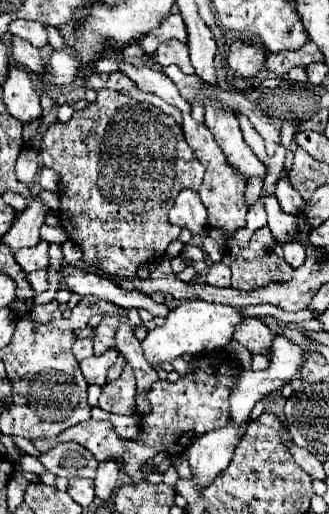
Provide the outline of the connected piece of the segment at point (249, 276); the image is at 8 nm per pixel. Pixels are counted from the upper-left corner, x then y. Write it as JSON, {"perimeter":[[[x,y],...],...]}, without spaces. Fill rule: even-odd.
{"perimeter":[[[264,227],[262,231],[256,231],[246,249],[240,249],[238,245],[228,243],[224,253],[226,253],[224,263],[232,269],[232,289],[236,289],[236,291],[250,293],[258,287],[264,287],[266,283],[272,283],[272,281],[274,283],[284,283],[284,281],[292,279],[294,269],[284,261],[282,245],[272,237],[268,227]]]}

